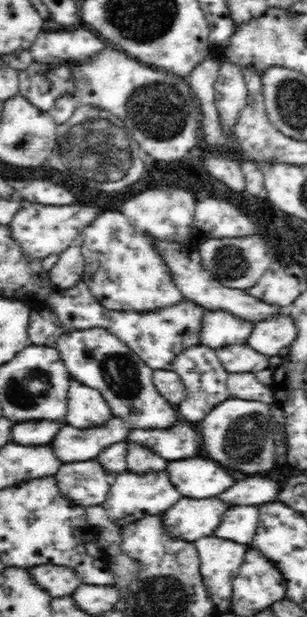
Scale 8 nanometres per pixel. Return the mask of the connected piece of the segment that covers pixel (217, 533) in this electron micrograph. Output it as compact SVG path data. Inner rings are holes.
M251 504L231 507L226 511L220 526L213 531L212 535L221 540L248 546L253 542L259 522L259 507Z

